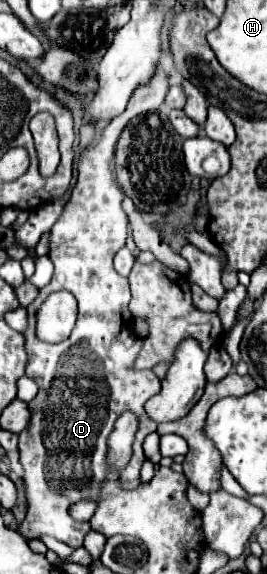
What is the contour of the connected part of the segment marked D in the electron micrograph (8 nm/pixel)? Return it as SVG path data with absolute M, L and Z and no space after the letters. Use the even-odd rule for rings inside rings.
M158 67L154 77L150 79L148 85L142 85L136 89L132 95L126 111L112 119L100 133L98 145L88 145L80 153L78 161L78 183L70 195L70 201L64 207L62 217L54 223L52 227L52 245L48 257L54 263L54 277L52 281L40 289L38 297L34 303L28 307L28 331L24 333L26 337L26 353L28 353L28 365L26 365L26 375L36 379L40 391L34 401L28 403L28 409L32 413L30 427L20 433L20 463L24 467L24 483L26 483L26 497L28 497L28 515L20 525L20 533L26 539L32 539L34 535L52 535L70 547L82 547L84 535L90 531L88 523L76 521L70 513L68 507L74 503L88 499L88 501L98 501L100 497L100 487L108 475L108 435L112 433L112 427L116 419L124 411L132 411L138 417L138 431L134 435L132 445L132 455L126 467L118 469L118 481L122 483L124 489L136 489L140 485L140 469L144 463L144 451L142 443L144 437L152 431L156 431L156 423L144 413L144 403L160 391L160 379L152 371L134 371L132 363L136 361L136 355L140 353L142 339L136 339L134 335L134 325L132 325L132 315L128 311L128 301L130 301L130 287L128 279L120 277L112 265L112 259L120 247L124 247L126 237L128 237L128 219L126 213L120 205L122 193L116 185L114 171L112 171L112 159L116 151L116 143L120 139L120 133L128 125L128 121L136 115L144 115L148 111L156 111L168 93L168 79ZM66 289L74 293L78 301L78 321L72 331L72 337L66 339L64 343L46 343L36 337L36 309L38 305L46 299L46 295Z

